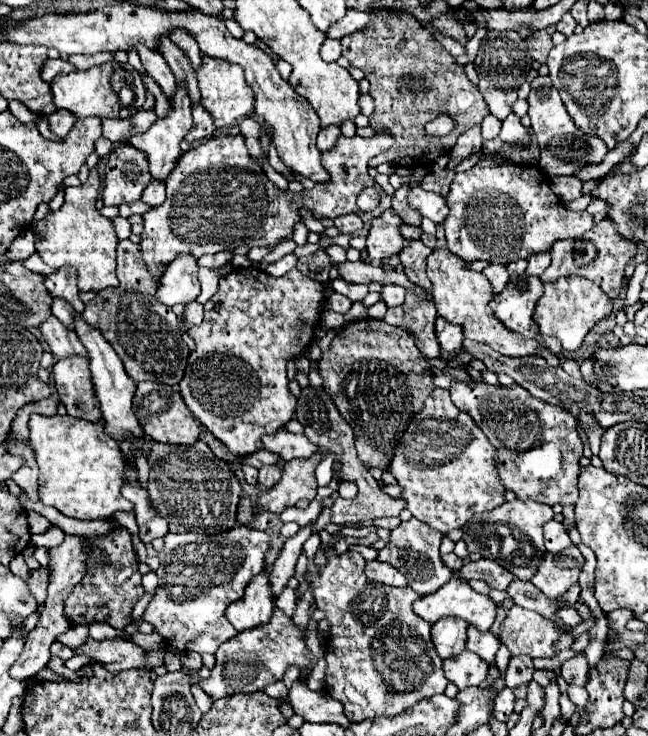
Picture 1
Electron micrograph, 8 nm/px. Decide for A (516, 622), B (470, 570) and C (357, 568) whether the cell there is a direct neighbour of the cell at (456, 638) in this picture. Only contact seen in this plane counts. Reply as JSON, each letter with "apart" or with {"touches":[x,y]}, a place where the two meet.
{"A":"apart","B":"apart","C":{"touches":[433,644]}}

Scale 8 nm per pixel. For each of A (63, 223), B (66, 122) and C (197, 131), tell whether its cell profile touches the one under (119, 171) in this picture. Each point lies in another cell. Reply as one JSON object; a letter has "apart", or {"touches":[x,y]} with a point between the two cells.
{"A":{"touches":[101,187]},"B":"apart","C":"apart"}

